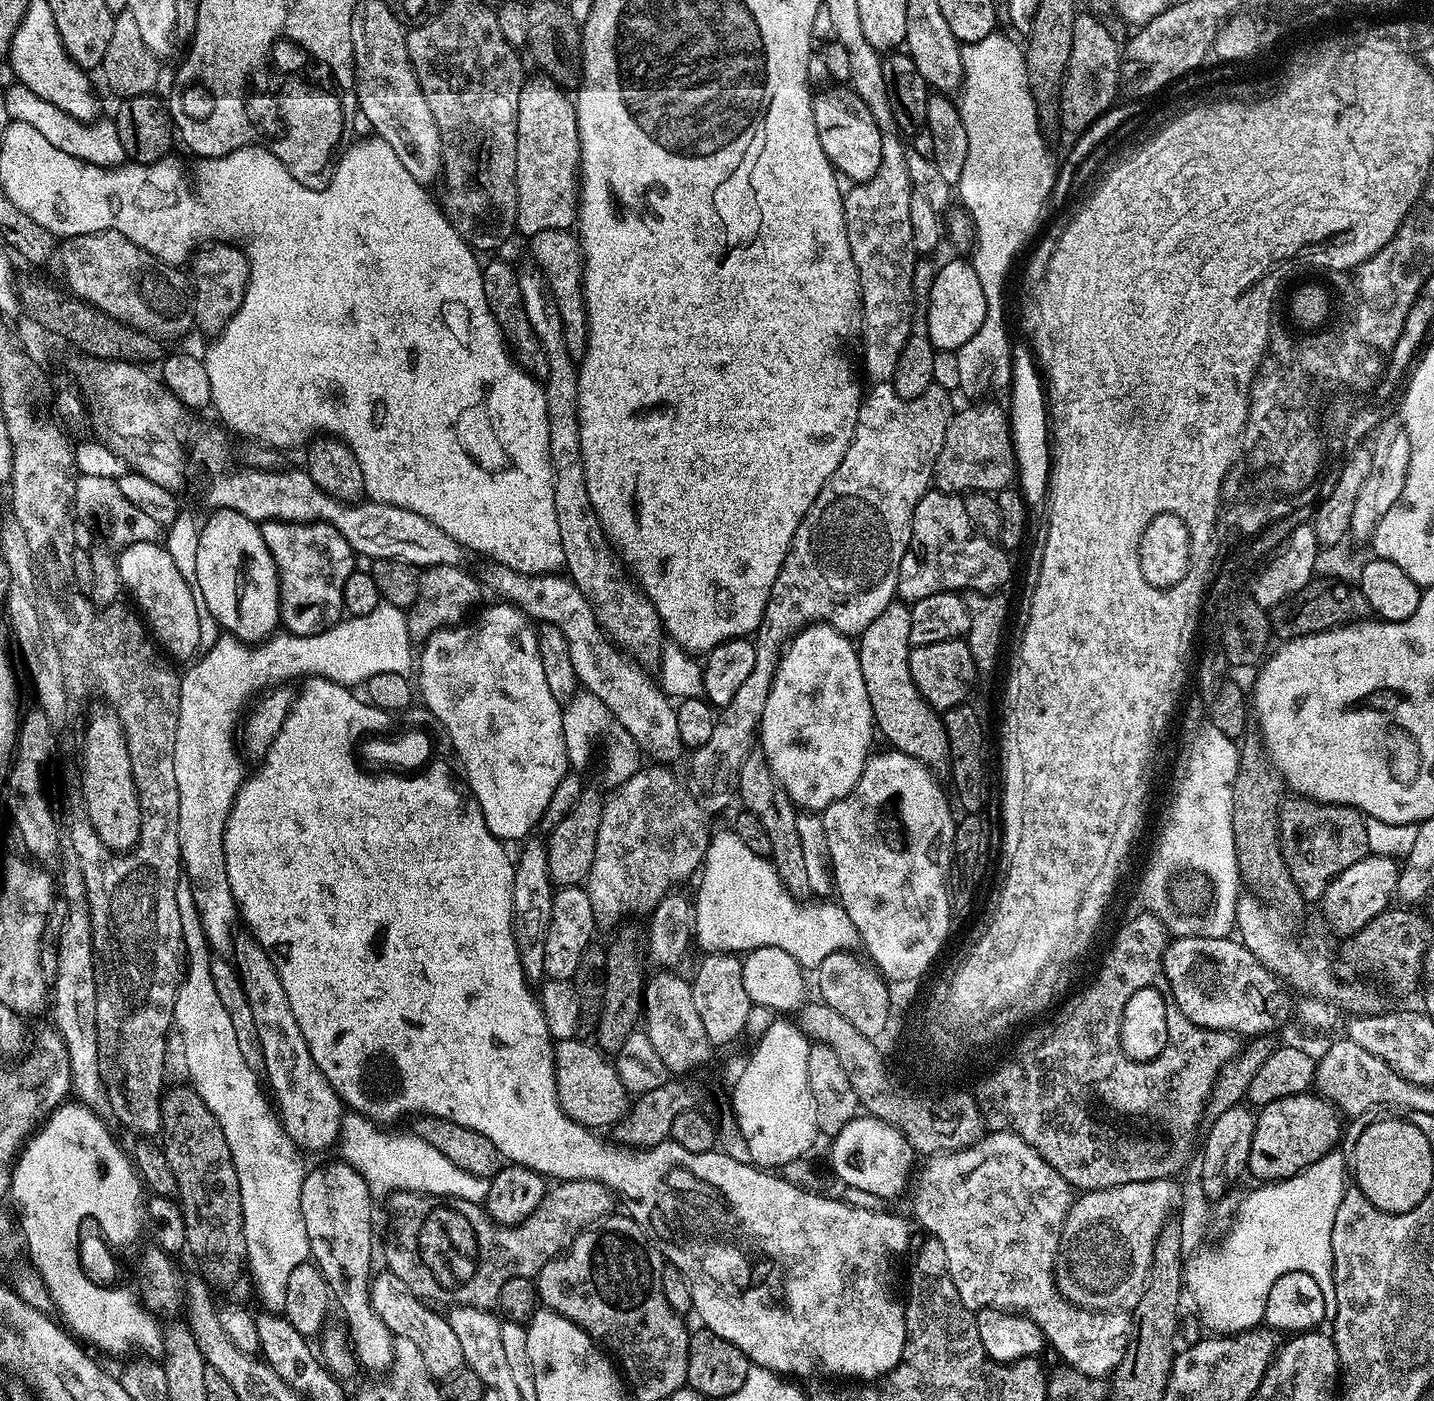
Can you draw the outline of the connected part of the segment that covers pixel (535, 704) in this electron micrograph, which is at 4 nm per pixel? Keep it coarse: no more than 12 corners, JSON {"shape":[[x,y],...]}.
{"shape":[[495,602],[418,652],[490,834],[570,770],[538,628]]}

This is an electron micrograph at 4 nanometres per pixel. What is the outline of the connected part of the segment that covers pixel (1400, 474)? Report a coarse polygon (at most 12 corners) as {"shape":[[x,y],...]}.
{"shape":[[1399,417],[1381,422],[1350,534],[1367,539],[1400,500],[1410,440]]}

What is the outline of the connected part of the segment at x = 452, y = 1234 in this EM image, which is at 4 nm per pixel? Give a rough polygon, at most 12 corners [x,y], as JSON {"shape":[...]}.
{"shape":[[562,1180],[520,1224],[394,1192],[387,1271],[432,1306],[491,1309],[613,1211]]}

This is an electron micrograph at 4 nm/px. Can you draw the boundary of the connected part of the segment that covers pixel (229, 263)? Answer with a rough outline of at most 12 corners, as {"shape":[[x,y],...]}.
{"shape":[[208,242],[192,256],[195,327],[219,333],[242,304],[247,255]]}

